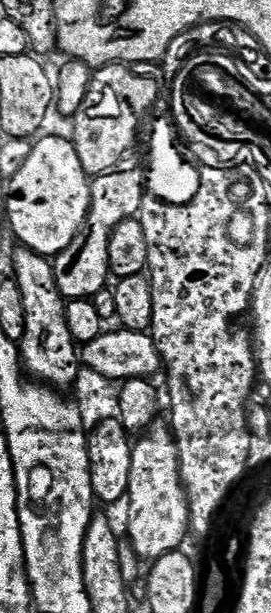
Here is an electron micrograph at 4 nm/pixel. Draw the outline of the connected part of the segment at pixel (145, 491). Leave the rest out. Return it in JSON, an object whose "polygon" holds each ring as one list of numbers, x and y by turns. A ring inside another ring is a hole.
{"polygon":[[167,427,152,428,145,440,137,439,132,449,128,504,128,536,140,556,155,562,160,556,177,551,190,536,188,493,180,477,180,451]]}

